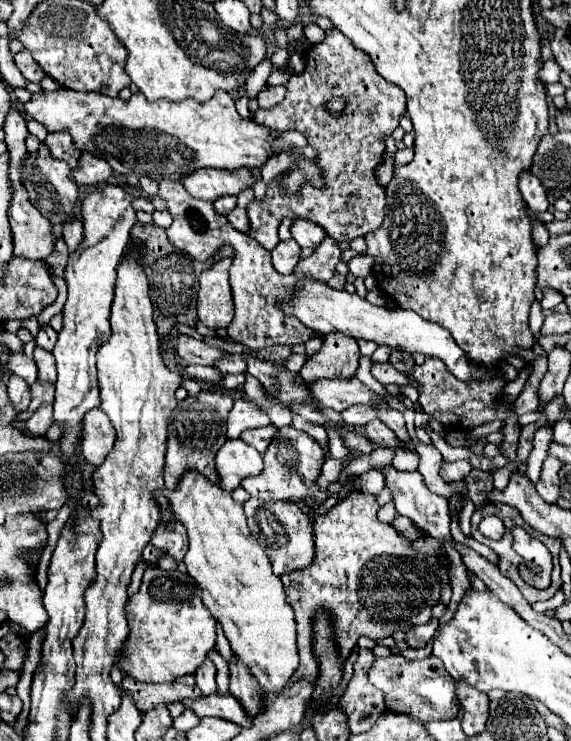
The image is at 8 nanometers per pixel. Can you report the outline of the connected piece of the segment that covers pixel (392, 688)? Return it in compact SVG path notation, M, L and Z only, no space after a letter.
M390 655L386 659L376 659L374 667L370 669L370 683L386 693L386 707L394 713L406 713L416 717L422 723L440 721L440 719L456 719L458 705L456 705L456 683L446 673L442 661L430 655L422 661L408 661L402 655Z

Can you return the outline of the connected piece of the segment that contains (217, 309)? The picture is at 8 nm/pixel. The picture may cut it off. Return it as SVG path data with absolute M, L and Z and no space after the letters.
M222 259L200 275L198 319L210 329L226 329L234 317L234 303L228 283L230 265L232 259Z

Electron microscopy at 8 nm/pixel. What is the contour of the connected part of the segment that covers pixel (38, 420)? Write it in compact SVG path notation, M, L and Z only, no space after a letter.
M42 403L34 413L32 417L26 421L26 429L32 433L32 435L44 435L46 429L54 423L52 419L52 413L50 413L50 403Z

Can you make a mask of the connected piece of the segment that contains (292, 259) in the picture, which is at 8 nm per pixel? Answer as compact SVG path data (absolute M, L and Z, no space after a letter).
M294 239L278 243L278 247L272 251L274 269L280 275L290 275L298 261L300 261L300 245Z

